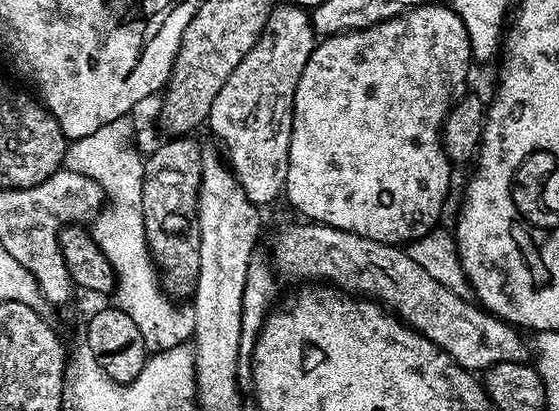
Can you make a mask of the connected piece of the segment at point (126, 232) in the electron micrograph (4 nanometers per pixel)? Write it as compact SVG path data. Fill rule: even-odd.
M120 116L99 127L93 134L70 141L62 159L62 167L91 177L100 186L105 205L94 215L89 235L95 245L112 264L117 277L112 295L114 307L121 308L139 327L148 353L166 352L182 347L193 335L193 319L171 302L159 286L159 272L151 257L144 230L142 155L127 145L125 138L133 134L133 119Z

